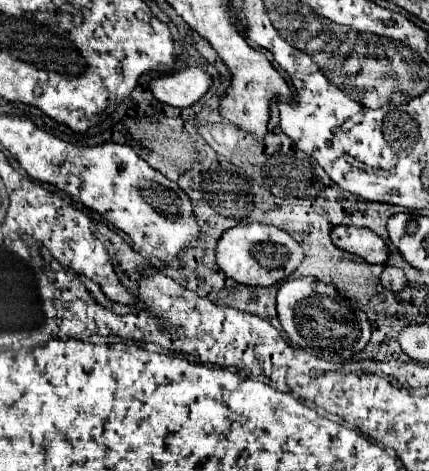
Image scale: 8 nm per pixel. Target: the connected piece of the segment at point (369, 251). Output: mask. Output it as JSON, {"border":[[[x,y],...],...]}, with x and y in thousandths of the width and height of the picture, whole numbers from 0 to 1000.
{"border":[[[779,480],[769,501],[793,531],[830,539],[848,548],[858,561],[900,561],[904,552],[904,527],[895,510],[858,484]]]}

